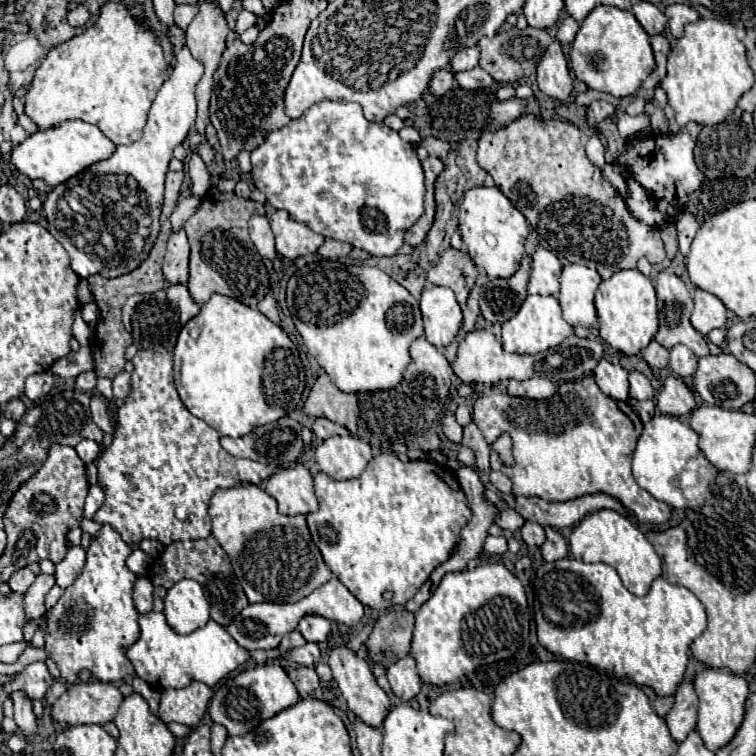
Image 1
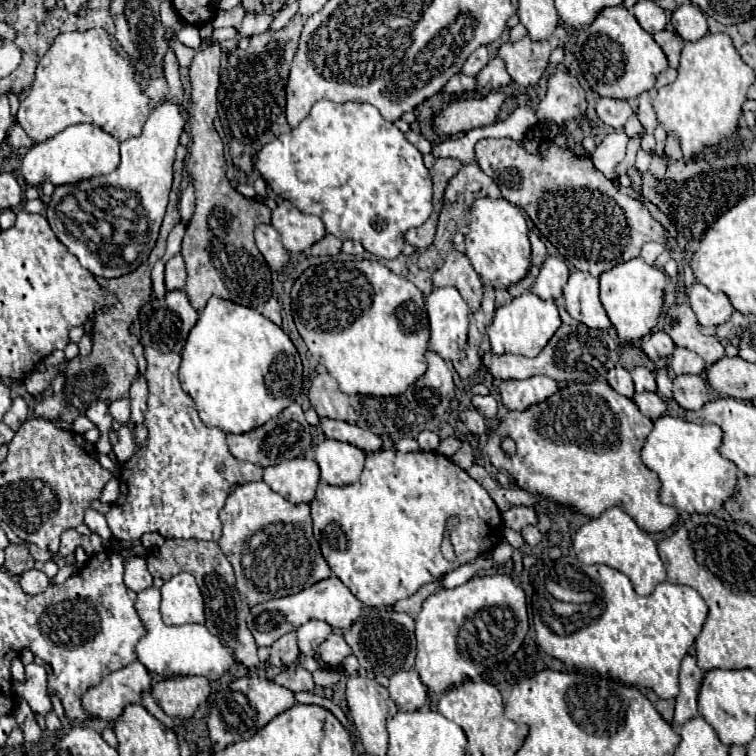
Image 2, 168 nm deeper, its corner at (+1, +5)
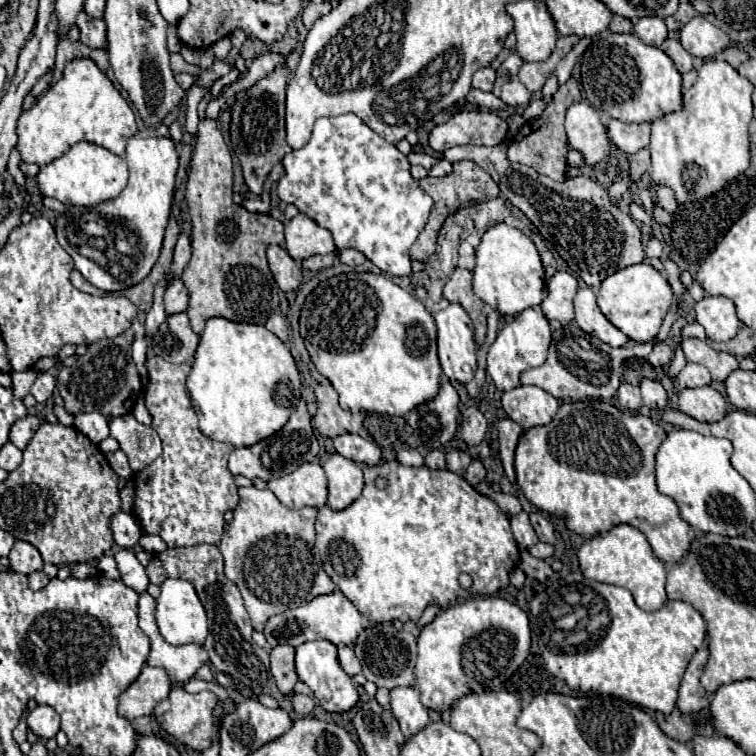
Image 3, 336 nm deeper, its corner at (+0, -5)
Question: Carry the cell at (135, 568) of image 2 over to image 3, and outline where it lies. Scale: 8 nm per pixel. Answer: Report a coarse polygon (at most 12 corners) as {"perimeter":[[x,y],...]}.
{"perimeter":[[133,551],[115,553],[121,581],[133,591],[147,591],[145,567]]}

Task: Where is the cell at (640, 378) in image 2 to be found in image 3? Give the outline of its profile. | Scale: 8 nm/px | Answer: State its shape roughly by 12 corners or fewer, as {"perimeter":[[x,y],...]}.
{"perimeter":[[641,381],[643,403],[649,409],[667,407],[667,391],[659,381]]}

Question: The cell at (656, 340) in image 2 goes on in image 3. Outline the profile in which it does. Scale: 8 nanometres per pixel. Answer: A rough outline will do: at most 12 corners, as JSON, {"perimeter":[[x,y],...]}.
{"perimeter":[[655,343],[647,361],[657,371],[671,363],[673,351],[667,343]]}

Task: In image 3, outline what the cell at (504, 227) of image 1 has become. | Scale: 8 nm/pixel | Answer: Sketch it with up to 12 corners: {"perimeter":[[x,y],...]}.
{"perimeter":[[497,223],[481,237],[475,295],[505,317],[545,299],[535,243]]}

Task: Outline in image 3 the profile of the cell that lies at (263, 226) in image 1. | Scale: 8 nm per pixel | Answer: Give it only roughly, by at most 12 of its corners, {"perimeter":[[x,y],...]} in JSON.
{"perimeter":[[269,247],[269,269],[281,291],[295,291],[301,269],[283,247]]}

